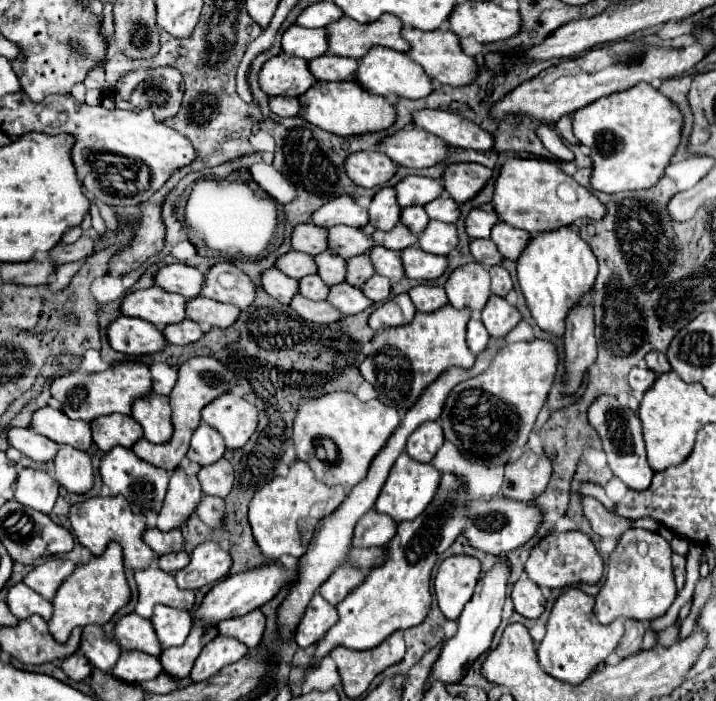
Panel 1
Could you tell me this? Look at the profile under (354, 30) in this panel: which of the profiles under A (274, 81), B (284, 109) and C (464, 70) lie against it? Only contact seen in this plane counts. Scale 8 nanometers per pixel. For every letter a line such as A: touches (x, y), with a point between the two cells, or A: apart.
A: apart
B: apart
C: touches (405, 40)

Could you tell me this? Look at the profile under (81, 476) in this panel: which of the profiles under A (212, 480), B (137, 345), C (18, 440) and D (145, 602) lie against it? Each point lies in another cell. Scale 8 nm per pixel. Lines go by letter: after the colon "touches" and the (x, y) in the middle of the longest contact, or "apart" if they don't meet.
A: apart
B: apart
C: touches (56, 453)
D: apart

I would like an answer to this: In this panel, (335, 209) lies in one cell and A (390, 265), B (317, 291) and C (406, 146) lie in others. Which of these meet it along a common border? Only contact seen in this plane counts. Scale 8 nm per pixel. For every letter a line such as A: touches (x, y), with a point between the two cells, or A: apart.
A: apart
B: apart
C: apart

